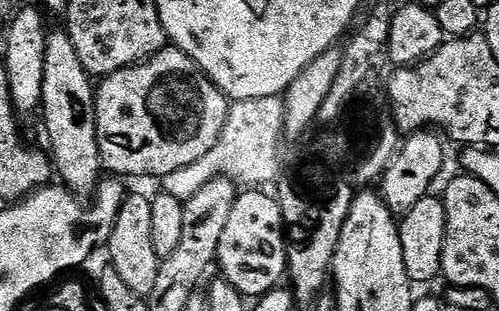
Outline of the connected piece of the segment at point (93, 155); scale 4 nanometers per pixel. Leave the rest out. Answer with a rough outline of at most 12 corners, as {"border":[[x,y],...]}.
{"border":[[65,28],[47,32],[40,114],[61,184],[104,170],[95,82]]}

